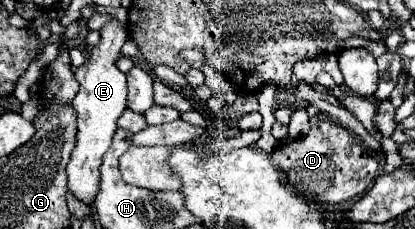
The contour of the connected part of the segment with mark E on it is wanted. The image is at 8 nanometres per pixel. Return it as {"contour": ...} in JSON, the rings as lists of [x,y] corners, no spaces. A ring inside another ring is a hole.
{"contour":[[[109,20],[101,30],[99,44],[91,50],[91,56],[85,64],[81,64],[75,72],[79,82],[79,92],[73,98],[73,108],[77,110],[77,146],[71,154],[71,162],[67,164],[67,186],[69,192],[83,204],[91,206],[99,192],[99,166],[103,154],[111,146],[111,138],[117,130],[117,120],[127,108],[127,82],[125,74],[115,66],[121,58],[121,46],[127,42],[127,24],[119,20]]]}

